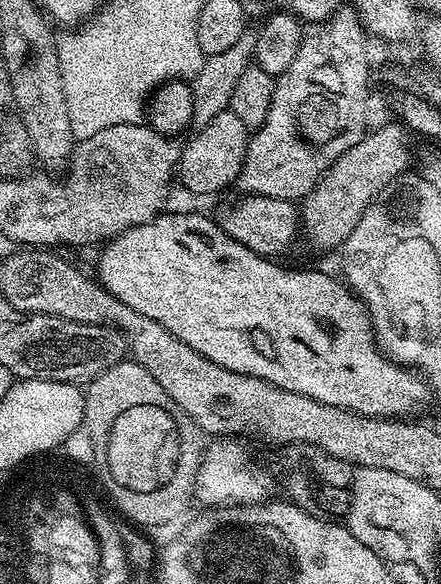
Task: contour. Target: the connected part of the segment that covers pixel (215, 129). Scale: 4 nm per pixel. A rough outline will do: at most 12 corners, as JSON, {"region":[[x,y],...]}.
{"region":[[230,109],[182,144],[177,183],[215,195],[238,180],[249,129]]}

